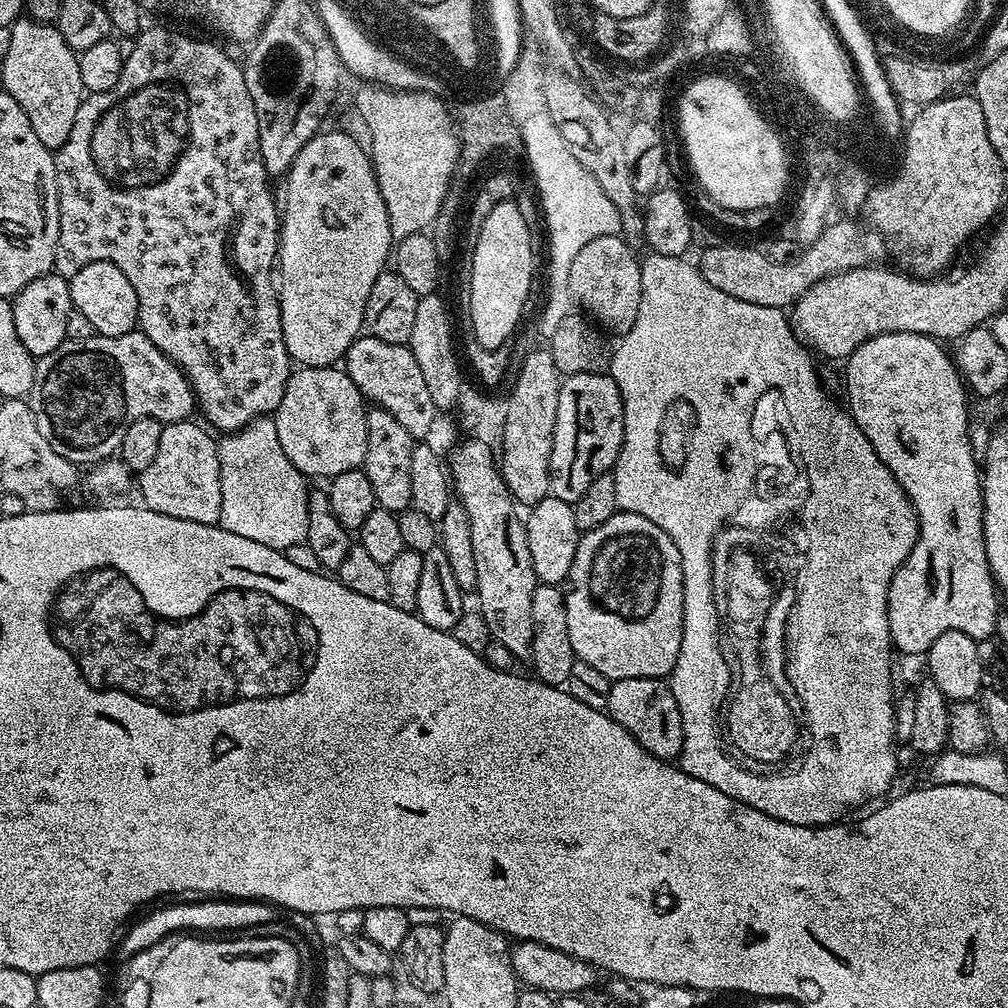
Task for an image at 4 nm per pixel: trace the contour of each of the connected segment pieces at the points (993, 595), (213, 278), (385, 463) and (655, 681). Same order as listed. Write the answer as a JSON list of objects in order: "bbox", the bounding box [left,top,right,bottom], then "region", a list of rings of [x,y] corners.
[{"bbox":[842,332,998,657],"region":[[[891,332],[890,334],[882,334],[862,342],[862,346],[858,346],[858,350],[850,353],[846,358],[846,363],[843,365],[845,368],[844,374],[842,373],[842,388],[843,391],[848,391],[846,411],[855,424],[860,427],[862,434],[866,434],[866,438],[870,438],[870,446],[874,446],[878,458],[882,458],[882,462],[890,470],[890,474],[894,474],[894,478],[898,478],[898,482],[914,506],[916,517],[920,520],[920,533],[914,542],[912,553],[904,559],[904,563],[900,565],[899,572],[893,574],[888,598],[888,625],[890,626],[892,647],[897,653],[903,654],[905,657],[916,656],[919,652],[920,655],[927,653],[930,645],[941,634],[946,634],[946,630],[958,630],[977,642],[991,641],[993,639],[991,636],[996,636],[998,632],[998,615],[996,616],[998,589],[996,581],[992,579],[992,571],[986,558],[986,542],[984,541],[982,472],[978,467],[978,461],[971,452],[970,438],[967,437],[969,397],[967,395],[964,396],[966,384],[954,363],[953,357],[949,353],[947,356],[944,353],[944,348],[945,345],[941,341],[933,340],[931,336],[910,334],[909,332]]]},{"bbox":[54,28,294,434],"region":[[[148,28],[135,37],[132,49],[127,49],[124,57],[124,65],[122,66],[122,74],[118,78],[118,86],[114,86],[105,92],[89,92],[85,95],[84,101],[78,106],[78,114],[74,114],[74,127],[70,129],[70,138],[66,138],[66,142],[55,153],[56,157],[56,181],[58,182],[58,202],[60,203],[60,229],[58,230],[58,246],[56,247],[56,263],[54,272],[57,276],[71,278],[74,274],[78,274],[78,270],[82,270],[82,266],[86,266],[90,262],[110,262],[114,266],[118,266],[118,270],[122,270],[122,274],[126,274],[126,278],[130,278],[130,286],[134,286],[134,294],[138,294],[138,328],[144,333],[146,338],[150,338],[150,342],[154,342],[154,346],[158,346],[158,350],[162,350],[162,354],[166,354],[175,362],[178,367],[184,369],[184,376],[188,379],[188,384],[192,388],[192,393],[196,396],[196,408],[205,416],[203,419],[217,433],[227,434],[236,432],[240,428],[244,428],[252,420],[257,420],[260,416],[266,416],[275,413],[278,402],[282,402],[282,394],[286,394],[286,382],[288,377],[294,371],[293,361],[286,350],[286,342],[282,334],[282,318],[280,317],[280,298],[278,295],[277,285],[274,283],[274,265],[278,260],[278,249],[280,246],[280,226],[281,217],[278,215],[278,200],[272,197],[272,188],[270,177],[266,166],[262,162],[262,154],[258,146],[258,114],[254,114],[254,102],[250,98],[250,90],[246,90],[246,78],[244,77],[244,69],[239,63],[235,64],[222,49],[216,44],[211,44],[208,40],[195,40],[192,36],[183,36],[180,32],[171,32],[168,28]]]},{"bbox":[362,406,414,513],"region":[[[375,406],[366,414],[366,458],[362,471],[370,478],[370,490],[374,490],[377,505],[388,512],[401,513],[412,508],[410,498],[410,454],[414,447],[414,437],[410,430],[402,427],[402,422],[390,414],[390,410]]]},{"bbox":[607,678,684,761],"region":[[[622,678],[612,681],[610,702],[607,713],[618,726],[622,726],[640,745],[659,760],[675,761],[682,750],[684,731],[682,730],[682,714],[678,714],[678,702],[674,702],[674,694],[667,683],[660,678]]]}]

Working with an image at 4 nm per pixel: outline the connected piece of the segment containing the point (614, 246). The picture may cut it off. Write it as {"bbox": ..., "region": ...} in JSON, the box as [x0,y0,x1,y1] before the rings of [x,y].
{"bbox":[567,234,642,333],"region":[[[620,234],[592,236],[586,246],[578,250],[574,262],[570,262],[567,295],[573,296],[585,309],[580,308],[601,329],[609,333],[628,332],[634,326],[634,318],[638,318],[638,302],[642,298],[642,274],[640,260],[632,253],[631,247],[633,245]]]}

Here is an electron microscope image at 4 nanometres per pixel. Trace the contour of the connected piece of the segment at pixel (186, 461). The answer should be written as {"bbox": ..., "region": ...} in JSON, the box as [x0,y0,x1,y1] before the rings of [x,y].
{"bbox":[138,418,222,526],"region":[[[189,418],[164,425],[158,454],[154,462],[139,473],[138,488],[140,484],[143,507],[152,512],[186,522],[216,526],[222,514],[220,459],[216,453],[218,444],[215,439],[212,441],[213,433],[203,423],[195,424],[194,421]]]}

